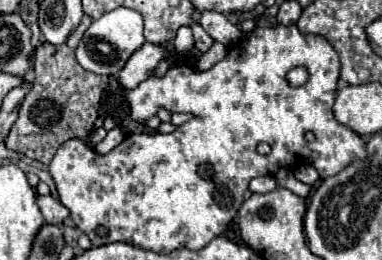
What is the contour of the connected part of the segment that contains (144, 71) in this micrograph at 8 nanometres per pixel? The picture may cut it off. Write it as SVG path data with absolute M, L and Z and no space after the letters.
M145 42L139 50L135 50L131 54L127 64L123 66L123 70L119 74L119 84L123 88L127 88L127 90L137 88L147 76L153 74L159 60L165 58L165 56L169 56L169 48Z

